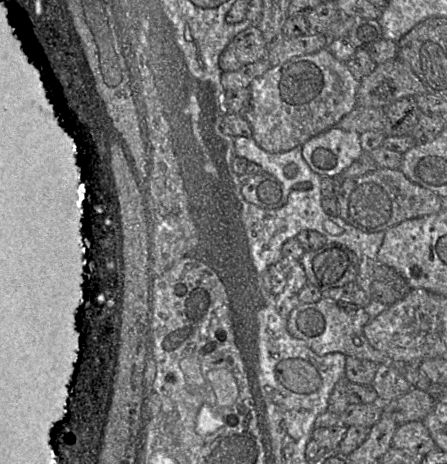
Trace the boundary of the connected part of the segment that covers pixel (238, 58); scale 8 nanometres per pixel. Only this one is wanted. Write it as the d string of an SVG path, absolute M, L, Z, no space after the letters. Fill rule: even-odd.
M251 25L238 33L219 56L223 72L236 71L243 66L266 58L267 47L257 25Z

